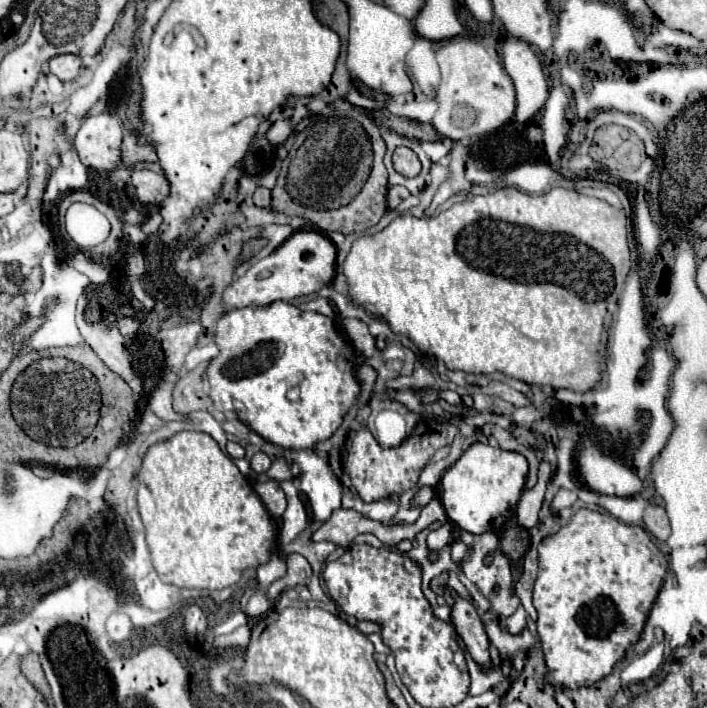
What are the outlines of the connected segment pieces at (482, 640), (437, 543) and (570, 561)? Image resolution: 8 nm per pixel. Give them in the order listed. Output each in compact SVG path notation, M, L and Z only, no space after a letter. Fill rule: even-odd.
M452 592L452 594L456 598L456 602L452 604L454 610L452 610L450 620L452 620L452 624L456 624L456 632L464 640L470 656L476 660L476 664L484 672L488 672L492 668L492 658L490 658L490 640L486 636L484 622L472 602L460 598L456 592Z
M446 522L446 524L442 524L438 530L432 530L430 534L428 534L428 548L432 550L432 558L434 558L434 554L442 548L442 546L446 546L446 544L450 544L454 538L452 538L452 526L450 526L450 522Z
M580 508L566 526L546 536L538 552L538 578L534 586L538 640L548 668L546 680L554 686L577 689L592 686L609 675L632 644L640 640L644 622L660 594L666 570L668 560L656 544L652 544L646 530L622 524L610 514Z

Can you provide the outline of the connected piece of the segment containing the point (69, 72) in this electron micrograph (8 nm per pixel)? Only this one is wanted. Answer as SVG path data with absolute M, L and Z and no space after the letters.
M58 54L48 62L48 66L50 66L50 72L56 74L62 82L70 82L76 78L80 70L82 58L78 54Z

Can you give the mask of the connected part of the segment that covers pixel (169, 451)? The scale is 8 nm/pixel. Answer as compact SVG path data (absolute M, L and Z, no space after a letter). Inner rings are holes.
M178 432L162 444L154 444L138 474L138 510L146 526L146 544L158 576L172 586L190 590L222 590L236 584L242 572L258 568L276 552L276 520L268 514L260 496L236 468L218 442L202 432Z

